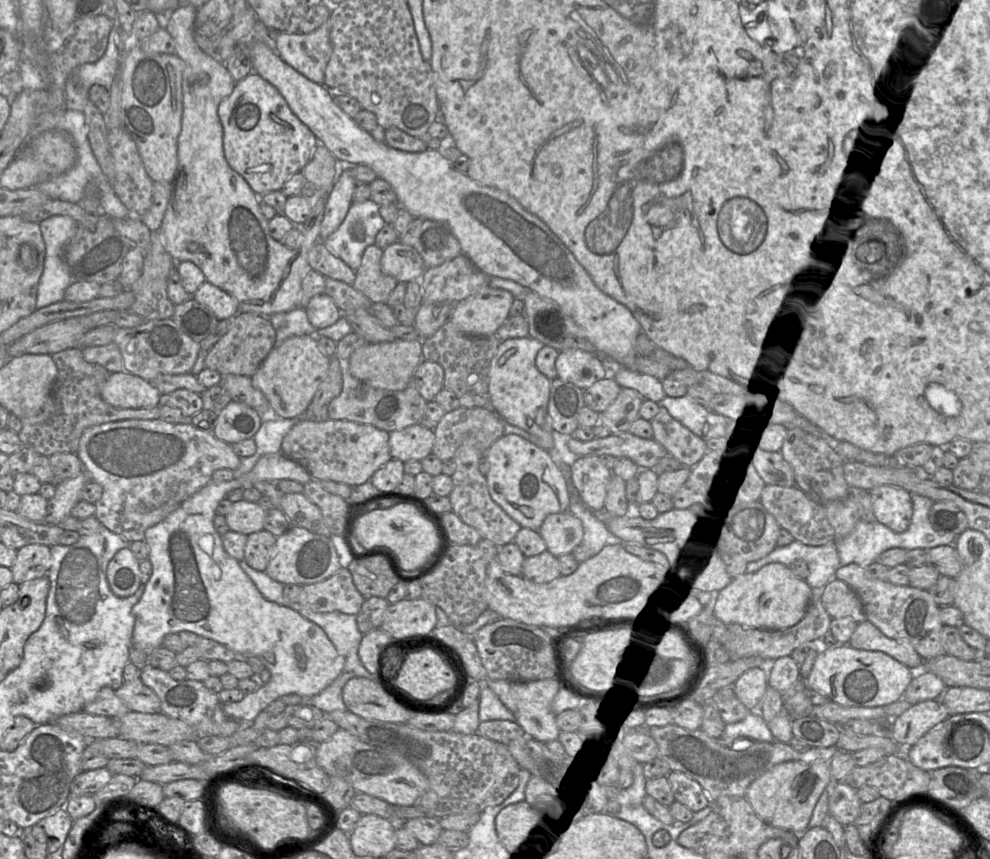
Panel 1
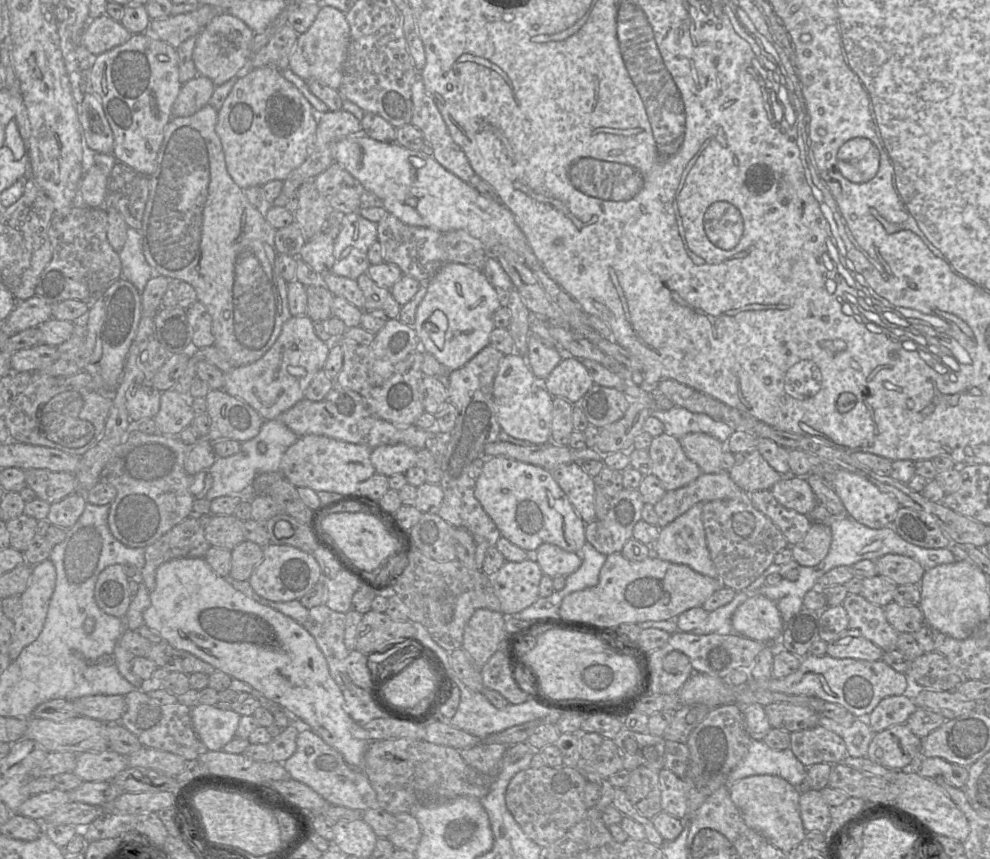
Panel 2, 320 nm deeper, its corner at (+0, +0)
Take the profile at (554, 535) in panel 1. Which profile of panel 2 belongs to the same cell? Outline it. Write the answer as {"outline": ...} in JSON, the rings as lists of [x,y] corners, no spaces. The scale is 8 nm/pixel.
{"outline":[[[541,544],[533,555],[544,575],[551,578],[569,576],[579,569],[582,560],[577,553],[549,544]]]}

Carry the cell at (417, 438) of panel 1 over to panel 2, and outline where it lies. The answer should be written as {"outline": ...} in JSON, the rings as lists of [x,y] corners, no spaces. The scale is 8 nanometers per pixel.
{"outline":[[[402,443],[381,445],[372,450],[370,461],[378,474],[387,477],[405,474],[409,468],[416,466],[417,451]]]}

